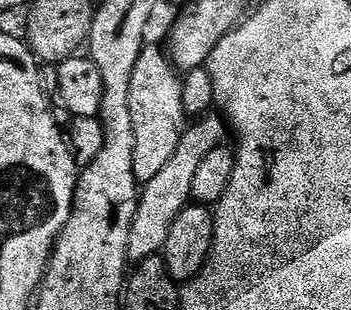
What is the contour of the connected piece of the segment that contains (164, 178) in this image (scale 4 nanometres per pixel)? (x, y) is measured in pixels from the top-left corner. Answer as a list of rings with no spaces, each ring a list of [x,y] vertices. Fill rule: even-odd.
[[[219,114],[200,116],[184,128],[183,137],[181,142],[177,142],[177,151],[173,158],[169,158],[169,163],[149,183],[142,185],[137,214],[133,214],[133,226],[129,226],[128,261],[138,262],[162,253],[165,238],[169,238],[169,226],[173,226],[173,222],[177,222],[177,214],[181,214],[181,210],[185,210],[192,203],[193,177],[197,175],[197,169],[213,150],[224,147],[226,140],[223,139],[226,136],[228,139],[229,125]]]

